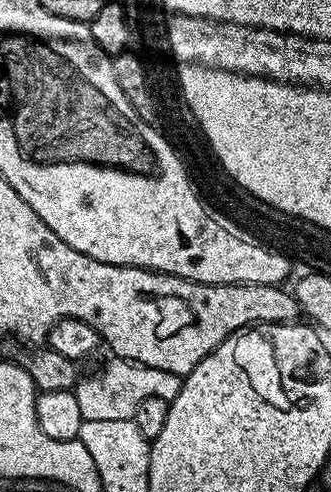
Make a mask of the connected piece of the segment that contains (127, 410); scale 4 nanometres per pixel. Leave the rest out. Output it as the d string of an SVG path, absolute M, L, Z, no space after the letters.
M112 357L96 376L81 378L73 392L79 402L82 420L122 421L133 419L136 409L144 398L160 397L170 402L182 388L181 376L168 373L167 370L152 369L151 366L132 364L126 359Z

